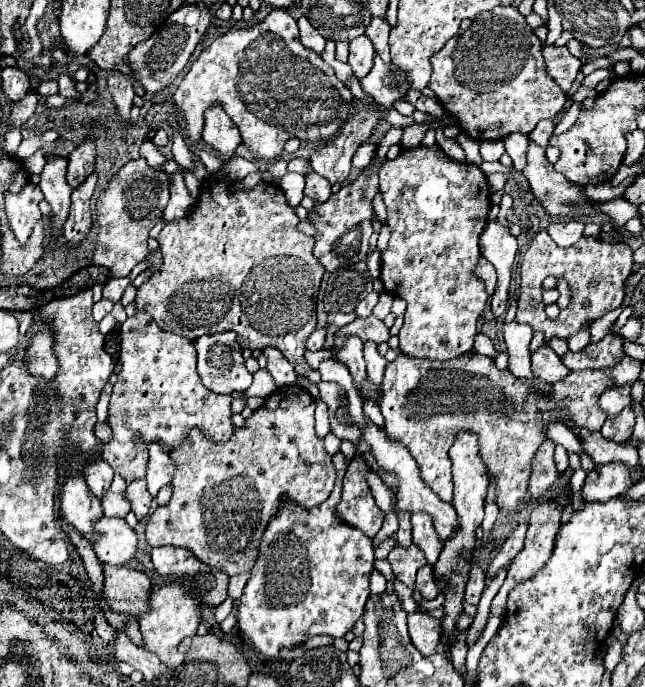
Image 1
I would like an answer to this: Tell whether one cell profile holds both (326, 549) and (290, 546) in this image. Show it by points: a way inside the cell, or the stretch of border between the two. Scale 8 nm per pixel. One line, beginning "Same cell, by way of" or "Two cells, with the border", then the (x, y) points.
Same cell, by way of (324, 546)

